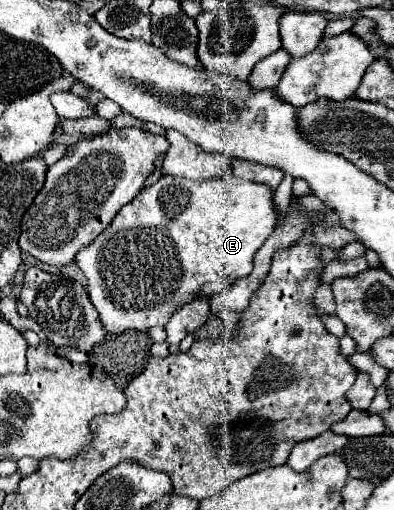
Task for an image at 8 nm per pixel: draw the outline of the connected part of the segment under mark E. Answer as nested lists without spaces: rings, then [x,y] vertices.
[[[233,174],[227,178],[207,178],[207,180],[189,180],[183,176],[161,176],[153,186],[143,188],[141,194],[137,194],[137,198],[133,198],[133,202],[125,204],[123,210],[117,214],[117,218],[113,218],[113,222],[89,246],[85,246],[85,250],[81,250],[75,260],[87,278],[89,296],[95,296],[95,308],[99,312],[103,328],[107,332],[123,332],[129,328],[147,332],[153,326],[165,326],[167,320],[171,318],[171,314],[177,312],[181,306],[189,304],[191,300],[195,300],[199,296],[213,296],[219,290],[225,290],[229,284],[233,284],[233,280],[247,276],[253,270],[253,256],[263,246],[263,242],[273,234],[275,224],[277,224],[277,214],[275,214],[275,206],[273,206],[273,188],[271,186],[241,180]]]

